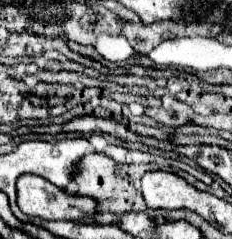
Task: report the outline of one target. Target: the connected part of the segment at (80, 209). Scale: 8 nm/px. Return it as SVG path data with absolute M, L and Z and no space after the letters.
M23 174L17 180L17 202L19 202L21 210L27 216L39 216L43 220L73 220L73 222L81 222L83 216L93 218L93 220L99 216L95 198L67 194L65 190L53 186L49 180L41 178L41 176L33 176L33 174Z

